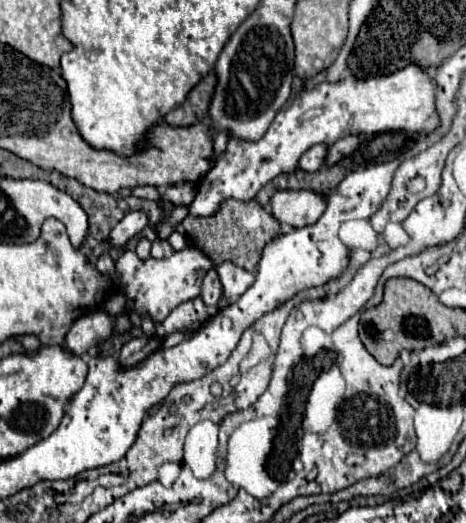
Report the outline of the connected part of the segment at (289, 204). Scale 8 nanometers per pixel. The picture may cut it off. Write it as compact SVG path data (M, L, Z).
M277 190L269 200L271 214L293 228L317 222L325 206L323 196L311 190Z

